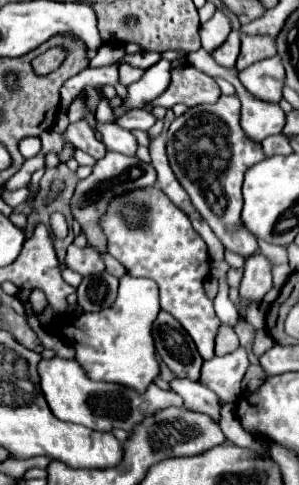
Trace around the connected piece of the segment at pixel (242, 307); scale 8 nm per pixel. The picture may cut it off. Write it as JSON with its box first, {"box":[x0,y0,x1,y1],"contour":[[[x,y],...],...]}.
{"box":[239,254,273,320],"contour":[[[259,254],[259,256],[251,256],[245,262],[245,274],[239,286],[239,320],[245,320],[247,316],[247,308],[251,302],[261,304],[263,296],[273,288],[273,280],[271,280],[271,264],[269,260]]]}

